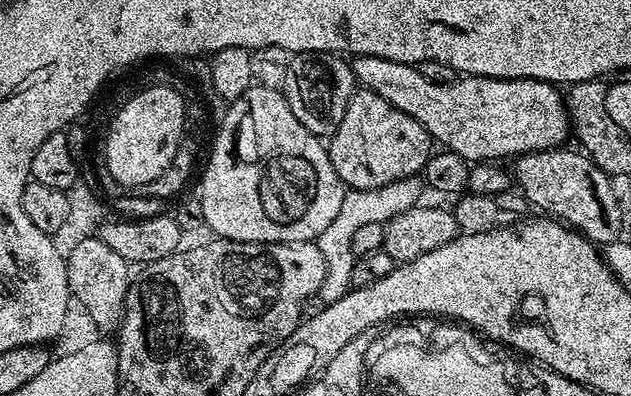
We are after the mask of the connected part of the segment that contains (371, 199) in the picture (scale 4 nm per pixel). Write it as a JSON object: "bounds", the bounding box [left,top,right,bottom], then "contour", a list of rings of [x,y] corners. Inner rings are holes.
{"bounds":[315,175,424,303],"contour":[[[415,175],[403,178],[402,181],[391,182],[380,189],[350,188],[345,191],[337,216],[315,241],[316,247],[322,252],[322,258],[326,262],[326,276],[320,285],[318,295],[320,300],[323,299],[323,303],[341,299],[352,288],[353,264],[356,259],[352,250],[355,232],[358,232],[363,225],[386,224],[394,216],[419,205],[423,199],[422,192],[424,193],[423,181]]]}

